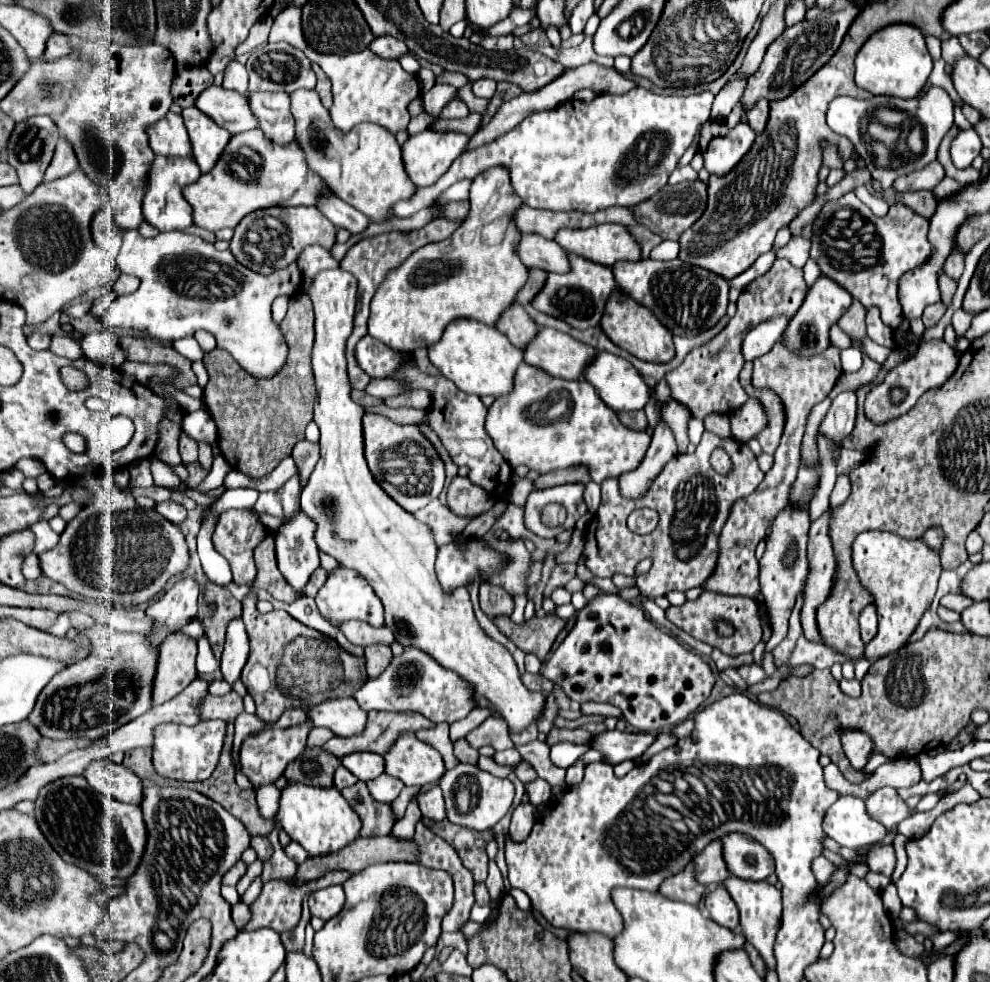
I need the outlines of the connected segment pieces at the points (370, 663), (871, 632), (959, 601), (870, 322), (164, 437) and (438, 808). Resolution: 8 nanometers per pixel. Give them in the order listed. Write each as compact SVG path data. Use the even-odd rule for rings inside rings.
M372 644L372 646L364 648L364 658L366 658L368 676L376 678L390 664L392 652L390 652L390 646L386 646L386 644Z
M870 604L860 614L860 632L862 632L862 642L864 644L868 644L876 636L876 628L878 628L876 608L874 608L874 604Z
M946 594L946 596L940 600L940 604L942 604L944 608L948 608L948 610L964 612L964 610L972 604L972 600L966 598L966 596L962 596L962 594Z
M874 306L866 308L866 334L868 334L868 338L872 338L874 342L878 342L882 346L896 348L896 340L892 336L892 328L886 326L880 320L880 312Z
M170 420L162 422L160 428L160 442L156 448L156 458L160 458L162 462L170 464L170 466L178 466L182 464L180 454L178 454L178 438L180 438L180 426L172 424Z
M432 786L430 790L422 792L418 798L418 808L422 812L424 818L430 818L430 820L444 820L446 818L446 808L444 808L444 800L442 800L442 790L438 786Z

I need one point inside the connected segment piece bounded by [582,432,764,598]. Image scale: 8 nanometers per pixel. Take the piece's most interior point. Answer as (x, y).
(693, 502)

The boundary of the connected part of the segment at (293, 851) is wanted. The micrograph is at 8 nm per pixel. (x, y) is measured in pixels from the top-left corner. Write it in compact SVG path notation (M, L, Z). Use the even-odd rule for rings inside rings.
M290 842L284 850L286 850L288 858L292 858L296 864L300 864L300 862L304 862L308 858L308 852L300 844L296 844L296 842Z

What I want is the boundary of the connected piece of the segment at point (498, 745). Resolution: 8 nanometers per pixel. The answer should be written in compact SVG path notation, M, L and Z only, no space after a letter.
M498 716L488 718L482 726L478 726L476 730L472 730L466 740L470 742L472 748L480 748L480 746L492 746L496 752L506 750L506 748L514 748L510 736L508 736L508 728L506 722L500 720Z

